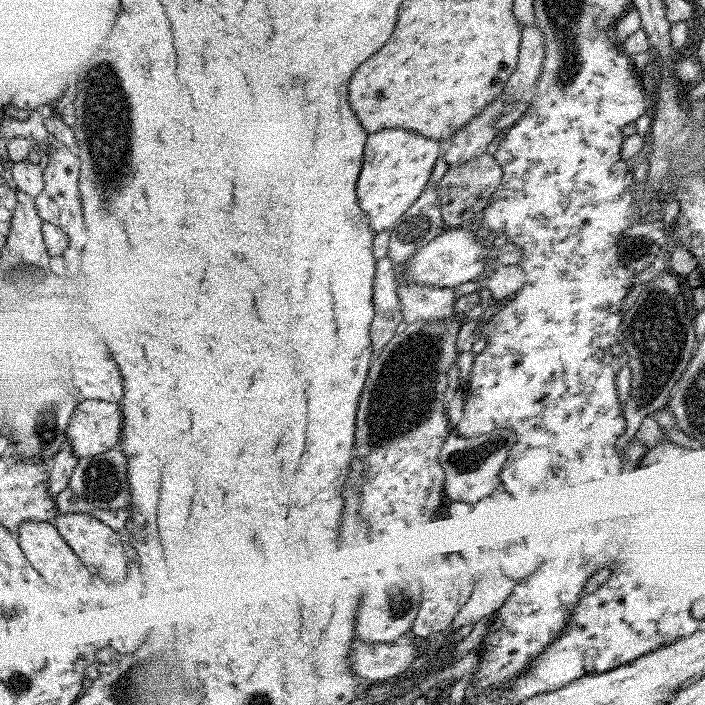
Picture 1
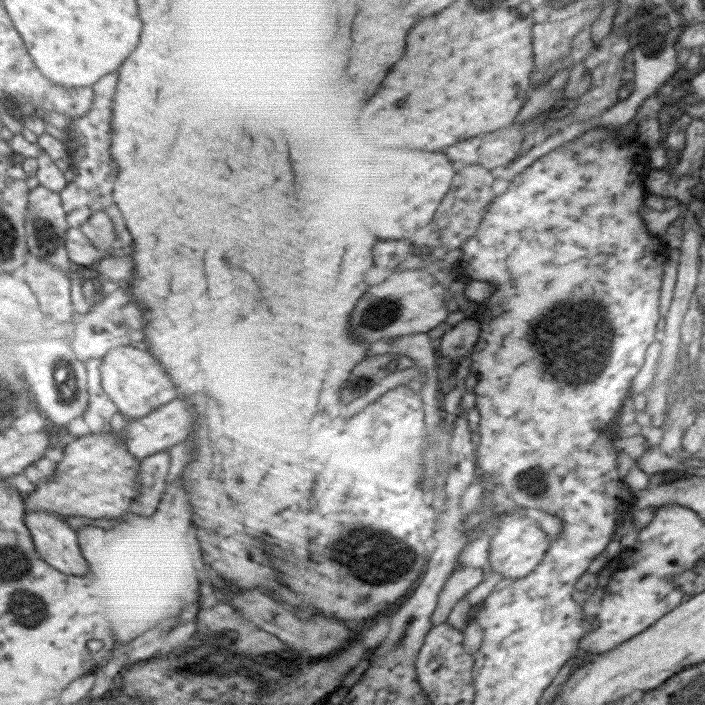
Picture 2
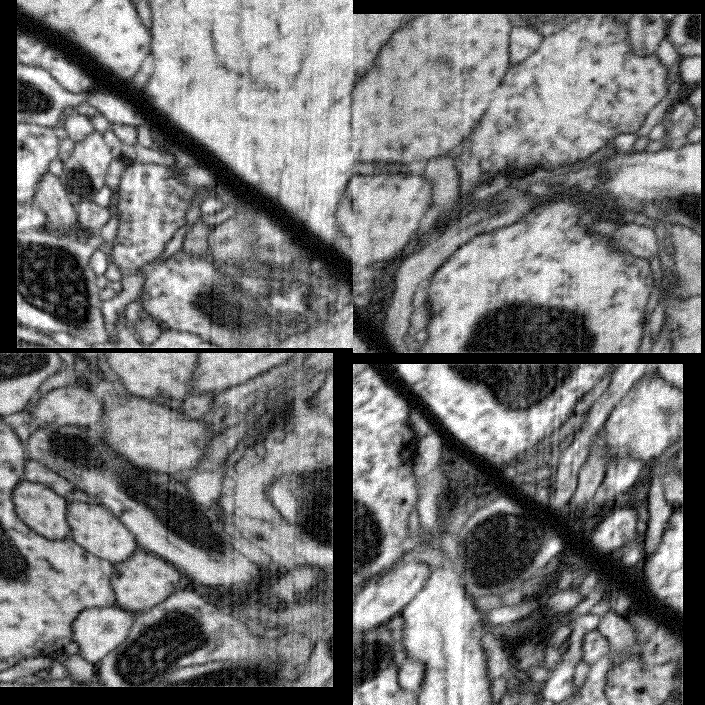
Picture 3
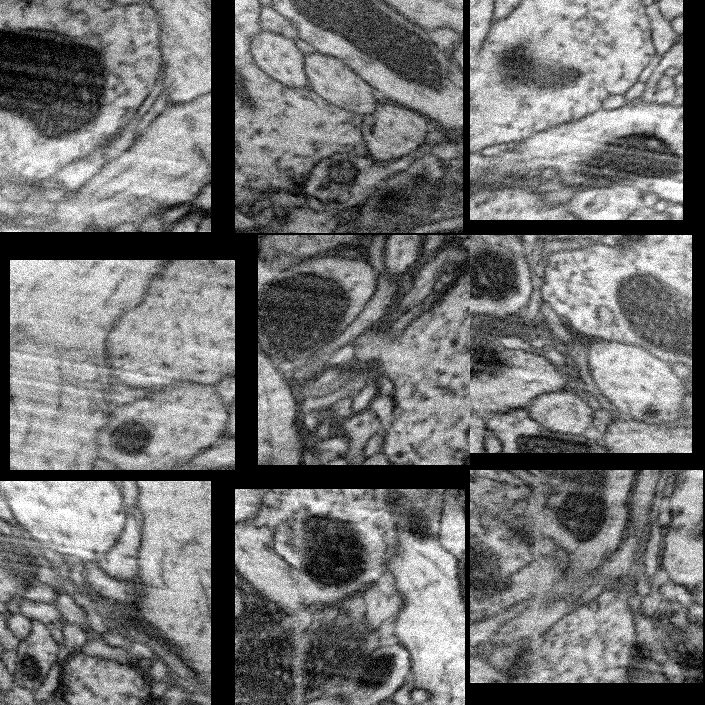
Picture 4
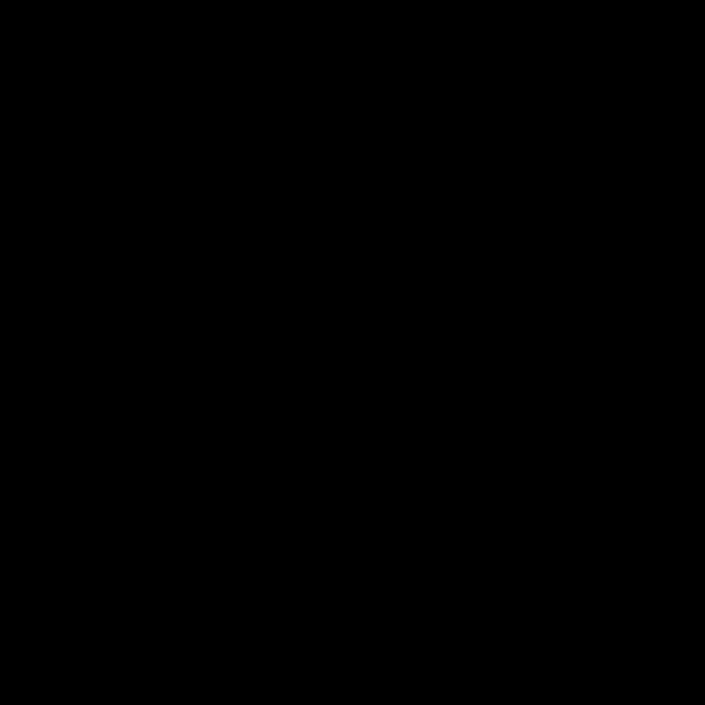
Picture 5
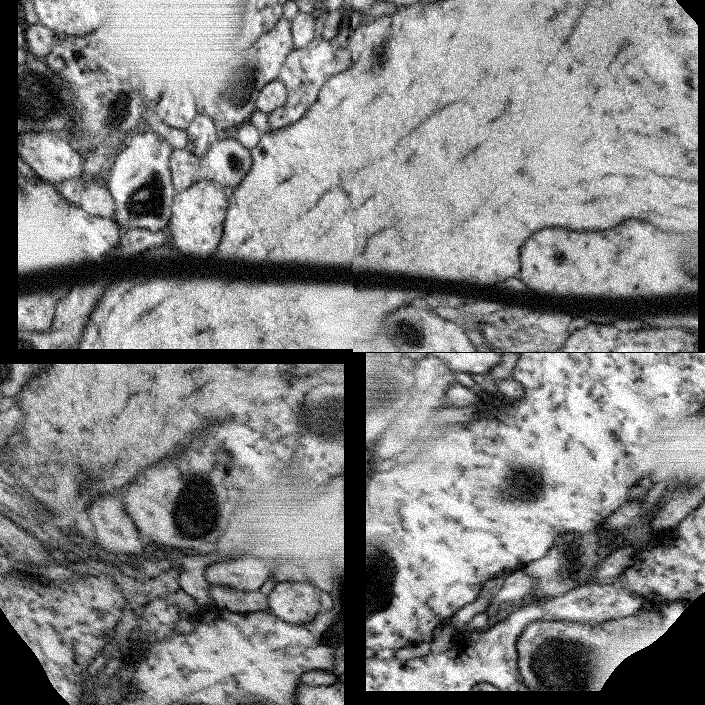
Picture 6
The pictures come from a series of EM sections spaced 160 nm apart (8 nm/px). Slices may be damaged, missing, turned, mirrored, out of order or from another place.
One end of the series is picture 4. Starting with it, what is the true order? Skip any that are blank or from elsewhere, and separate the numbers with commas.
4, 3, 2, 6, 1

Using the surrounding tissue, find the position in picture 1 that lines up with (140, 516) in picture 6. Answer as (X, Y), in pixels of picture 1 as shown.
(365, 626)

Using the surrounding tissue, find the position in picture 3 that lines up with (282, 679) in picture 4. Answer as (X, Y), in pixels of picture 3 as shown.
(274, 634)

